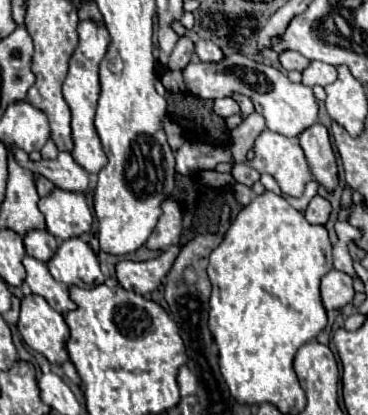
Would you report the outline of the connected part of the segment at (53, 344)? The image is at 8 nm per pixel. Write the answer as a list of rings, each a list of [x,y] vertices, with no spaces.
[[[38,294],[22,298],[18,332],[32,350],[44,354],[50,362],[62,364],[68,360],[66,342],[70,334],[64,316]]]

